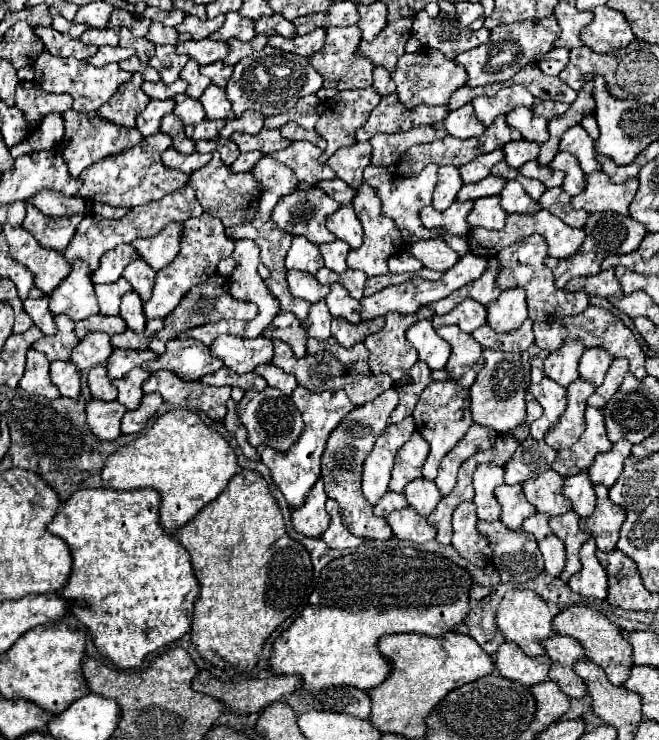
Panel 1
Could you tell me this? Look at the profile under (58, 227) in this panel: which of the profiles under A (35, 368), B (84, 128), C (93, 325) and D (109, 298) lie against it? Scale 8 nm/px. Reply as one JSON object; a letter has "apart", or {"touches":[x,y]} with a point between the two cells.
{"A":"apart","B":"apart","C":"apart","D":"apart"}

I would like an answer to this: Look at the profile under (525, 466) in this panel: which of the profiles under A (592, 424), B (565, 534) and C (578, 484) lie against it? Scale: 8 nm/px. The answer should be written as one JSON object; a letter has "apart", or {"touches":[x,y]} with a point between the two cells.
{"A":{"touches":[554,460]},"B":"apart","C":"apart"}

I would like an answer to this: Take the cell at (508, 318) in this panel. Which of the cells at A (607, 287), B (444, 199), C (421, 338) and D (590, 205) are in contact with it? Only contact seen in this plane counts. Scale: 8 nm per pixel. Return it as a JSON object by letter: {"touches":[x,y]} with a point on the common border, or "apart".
{"A":"apart","B":"apart","C":"apart","D":"apart"}

